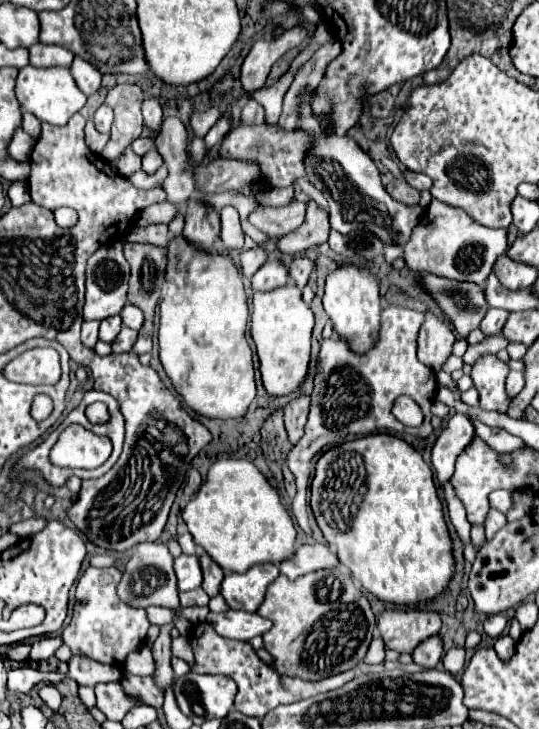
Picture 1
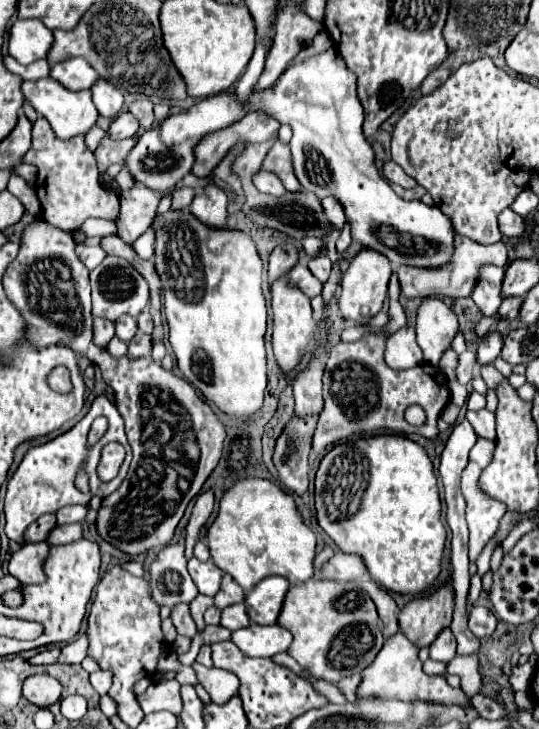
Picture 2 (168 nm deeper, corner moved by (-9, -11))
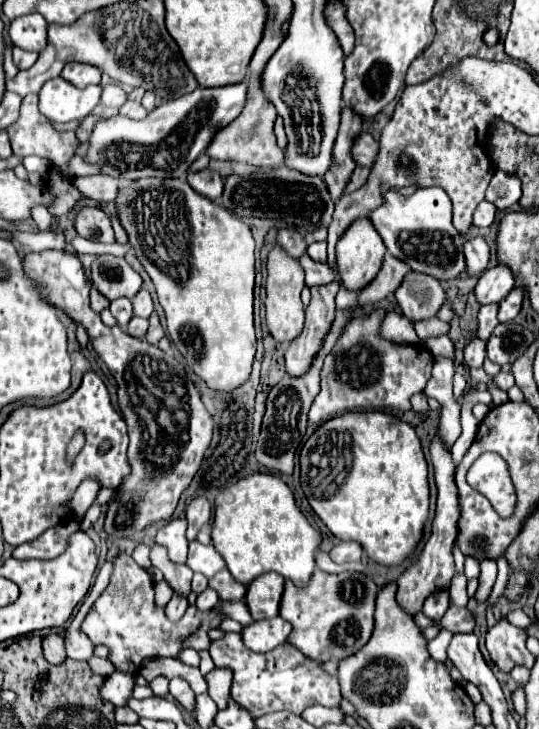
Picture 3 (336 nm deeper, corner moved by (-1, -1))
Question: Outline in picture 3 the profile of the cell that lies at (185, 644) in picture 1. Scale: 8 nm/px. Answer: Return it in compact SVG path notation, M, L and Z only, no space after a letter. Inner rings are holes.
M213 669L205 679L209 683L209 697L217 703L219 709L225 709L229 703L231 671L229 669Z

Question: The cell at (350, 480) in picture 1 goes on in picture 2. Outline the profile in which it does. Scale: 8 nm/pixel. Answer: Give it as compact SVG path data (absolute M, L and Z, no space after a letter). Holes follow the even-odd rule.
M377 435L335 445L321 461L315 477L315 509L323 531L343 553L359 555L371 579L391 593L419 595L441 573L447 531L441 523L441 501L431 459L425 449L399 435Z

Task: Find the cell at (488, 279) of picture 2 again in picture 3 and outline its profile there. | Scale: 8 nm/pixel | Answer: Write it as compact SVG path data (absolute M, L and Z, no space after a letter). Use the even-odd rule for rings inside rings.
M469 237L465 241L465 259L467 259L467 273L471 277L477 277L485 271L489 263L489 245L483 237Z

